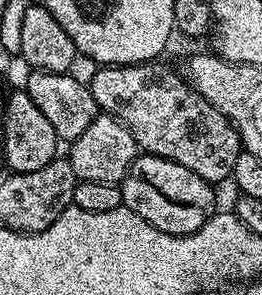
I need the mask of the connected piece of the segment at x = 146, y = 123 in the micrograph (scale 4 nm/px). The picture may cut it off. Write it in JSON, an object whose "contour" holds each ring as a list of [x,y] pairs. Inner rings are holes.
{"contour":[[[161,61],[132,65],[101,65],[87,86],[104,114],[115,117],[135,137],[146,155],[174,159],[183,169],[199,173],[207,182],[220,185],[235,169],[235,157],[241,150],[241,138],[228,117],[219,113],[199,92],[190,87]]]}

